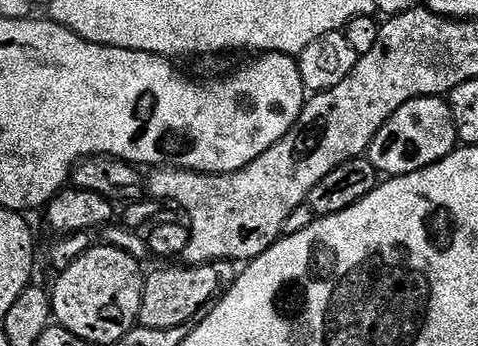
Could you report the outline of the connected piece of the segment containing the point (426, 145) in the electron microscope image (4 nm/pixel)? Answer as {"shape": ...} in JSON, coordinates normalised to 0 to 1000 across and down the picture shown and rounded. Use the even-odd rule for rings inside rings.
{"shape":[[[929,277],[870,280],[843,298],[843,309],[835,309],[835,321],[826,321],[826,332],[818,332],[814,353],[791,379],[772,419],[768,460],[791,503],[808,514],[849,512],[918,471],[958,419],[956,370],[937,289]]]}

